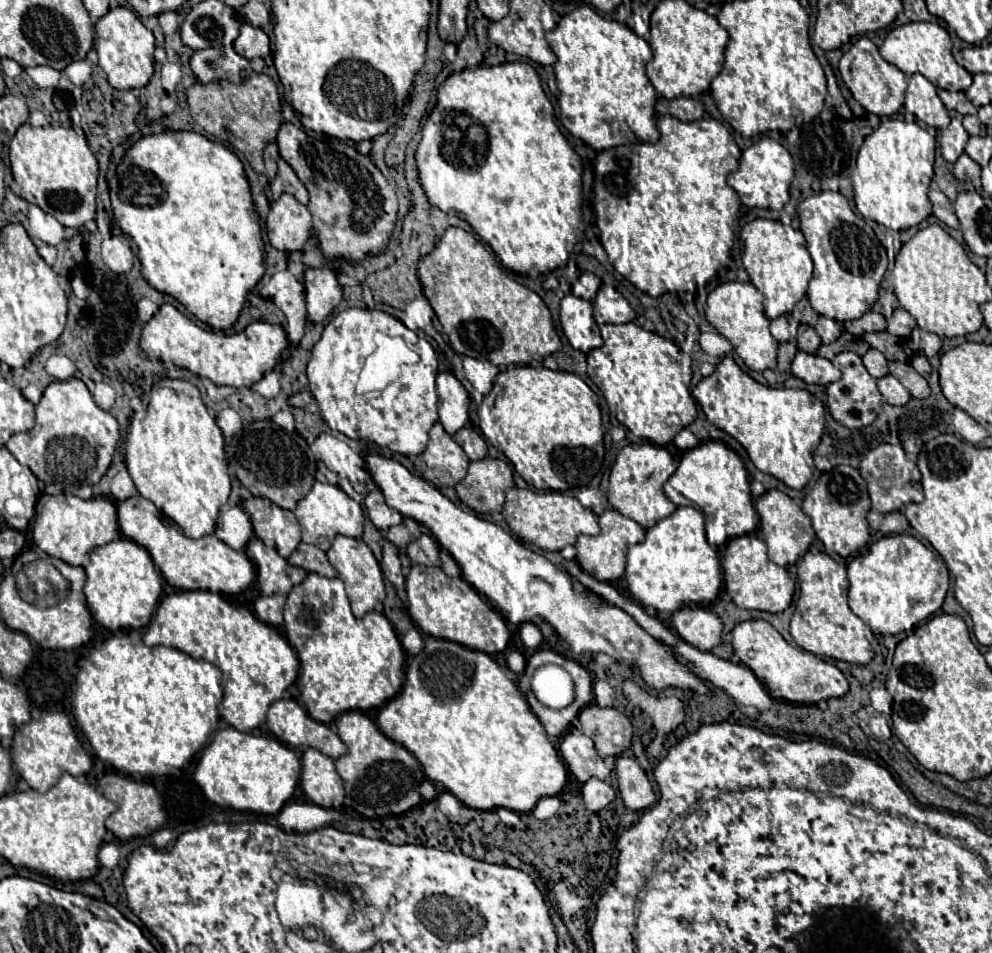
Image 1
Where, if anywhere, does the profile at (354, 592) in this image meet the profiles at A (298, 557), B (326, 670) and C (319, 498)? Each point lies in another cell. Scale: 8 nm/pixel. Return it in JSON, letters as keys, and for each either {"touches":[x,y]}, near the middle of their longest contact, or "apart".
{"A":{"touches":[331,564]},"B":{"touches":[349,601]},"C":{"touches":[342,535]}}

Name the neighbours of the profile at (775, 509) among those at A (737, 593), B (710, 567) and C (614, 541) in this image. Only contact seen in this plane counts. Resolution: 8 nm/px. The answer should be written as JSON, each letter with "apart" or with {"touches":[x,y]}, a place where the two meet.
{"A":{"touches":[767,554]},"B":"apart","C":"apart"}

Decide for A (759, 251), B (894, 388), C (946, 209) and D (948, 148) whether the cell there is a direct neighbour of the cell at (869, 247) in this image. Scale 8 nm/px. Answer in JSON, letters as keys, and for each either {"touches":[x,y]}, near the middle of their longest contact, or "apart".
{"A":{"touches":[811,260]},"B":"apart","C":"apart","D":"apart"}

